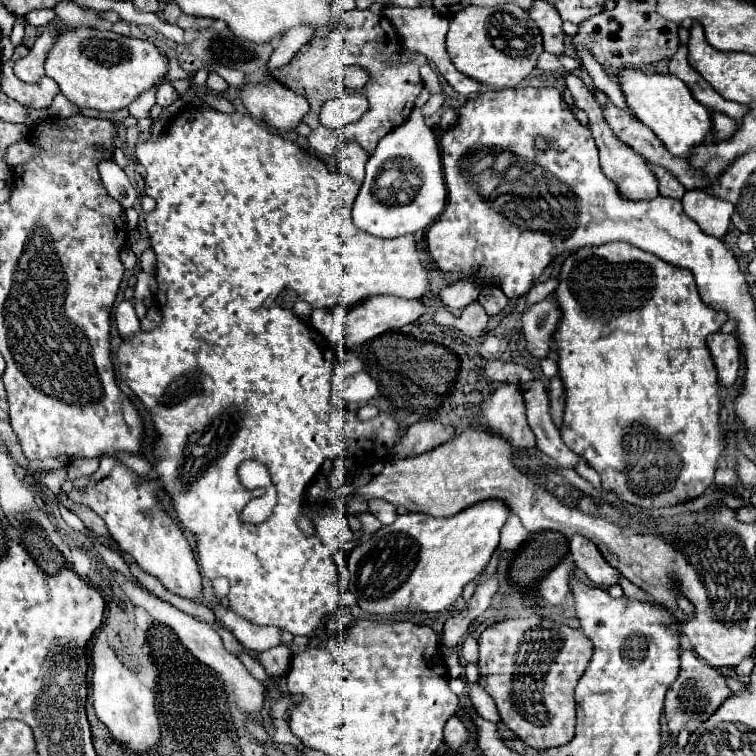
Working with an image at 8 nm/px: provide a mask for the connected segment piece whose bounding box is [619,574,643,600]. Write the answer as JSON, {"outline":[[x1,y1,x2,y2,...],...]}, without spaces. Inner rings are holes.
{"outline":[[619,574,619,586,623,588,625,596,629,596,629,598,641,598,643,600,643,590,639,586,635,586,633,582,629,582,623,574]]}

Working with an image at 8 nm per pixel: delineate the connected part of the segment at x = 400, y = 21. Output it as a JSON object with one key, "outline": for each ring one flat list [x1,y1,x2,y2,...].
{"outline":[[385,6,383,14,385,14,385,18,389,18,389,22,397,28,397,34,399,34,403,46,405,46,407,50,413,50,413,52,419,52,419,54,427,56,427,58,433,62,433,66,439,70,439,74,451,84,453,90,457,90,461,96,475,96,475,94,479,94,481,84,479,84,477,80,473,80,473,78,461,74,461,72,453,66,453,62,451,62,451,58,449,58,449,54,447,54,447,50,445,50,445,34,447,34,447,26,449,26,449,22,447,22,445,16,437,14,437,12,433,10,433,6,421,6,421,8,413,8,413,10,411,10,411,8]]}

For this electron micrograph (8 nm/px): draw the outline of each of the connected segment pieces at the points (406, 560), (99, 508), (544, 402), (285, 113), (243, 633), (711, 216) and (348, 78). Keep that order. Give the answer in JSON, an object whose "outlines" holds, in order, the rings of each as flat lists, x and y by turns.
{"outlines":[[[501,500,477,502,451,518,433,518,419,512,397,516,389,526,381,526,371,538,351,550,347,566,351,572,349,590,357,596,357,604,363,612,379,618,395,618,403,612,441,612,455,604,463,588,475,580,489,564,493,552,499,546,499,532,513,512]],[[103,456,99,470,89,478,85,490,73,488,67,498,73,504,87,506,97,516,101,516,117,544,147,574,159,578,167,590,189,600,201,598,201,572,193,548,157,498,157,482,139,480,139,476,125,464,117,462,117,458]],[[529,382,523,386,525,390,525,406,527,406,527,422,537,436,537,448,545,452,549,458,553,458,563,468,575,468,579,462,579,456,569,450,561,436,559,428,555,428,551,416,549,416,549,398,547,388,543,382]],[[279,82,245,86,239,96,255,120,279,132,293,132,309,112,309,102]],[[213,604,211,606,213,614,215,614,215,622,221,628,227,628,229,632,233,632,233,636,247,648,247,650,269,650,273,646,281,644,281,634,277,628,267,628,267,626,257,626,251,624,249,620,241,618,239,614,233,614,233,610,223,604]],[[691,190,683,196,683,208,701,226,703,232,715,238,723,238,727,234,733,214,733,204,711,198,701,190]],[[349,66,345,70,345,78,343,78,345,86,351,88,351,90,361,90,367,86,369,82,369,74,365,68,357,68,357,66]]]}

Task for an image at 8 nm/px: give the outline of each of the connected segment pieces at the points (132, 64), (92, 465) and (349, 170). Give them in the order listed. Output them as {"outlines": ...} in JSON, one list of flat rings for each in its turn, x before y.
{"outlines":[[[91,28,63,32,45,60,45,74,59,84,67,100,79,108,105,112,127,108,133,100,139,98,139,94,151,90,161,78,165,78,167,70,167,56,163,56,149,40]],[[77,458,73,460,67,470,71,472,73,470,73,478,79,478,79,476,91,476,99,466,99,458]],[[343,142,339,148,339,164,343,168,345,174,351,176,351,180,355,184,361,186,363,178,365,178,365,162,369,160,369,154,365,150,361,150,361,146,357,142]]]}

